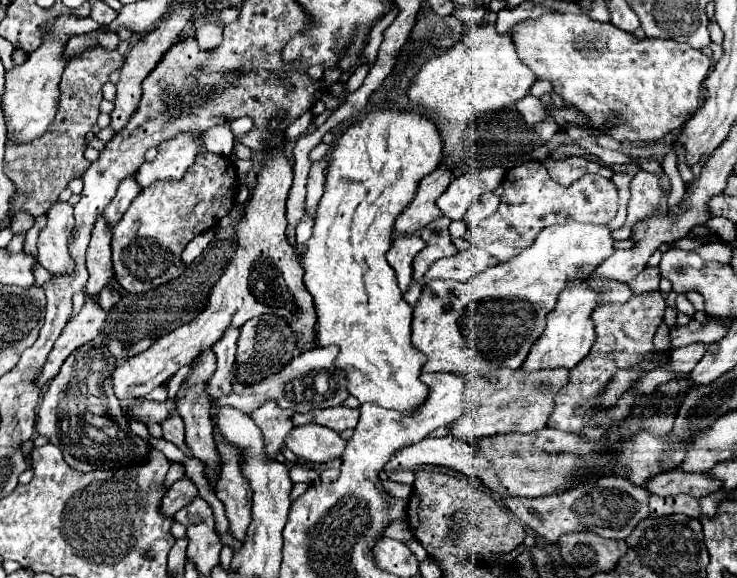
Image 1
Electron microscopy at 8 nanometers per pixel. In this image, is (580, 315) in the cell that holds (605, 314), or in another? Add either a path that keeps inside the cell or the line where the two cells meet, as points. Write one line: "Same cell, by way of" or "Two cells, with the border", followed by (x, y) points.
Two cells, with the border (569, 370), (577, 367), (578, 363), (588, 356), (589, 350), (596, 340), (591, 314), (594, 312), (594, 309), (599, 307), (600, 303)

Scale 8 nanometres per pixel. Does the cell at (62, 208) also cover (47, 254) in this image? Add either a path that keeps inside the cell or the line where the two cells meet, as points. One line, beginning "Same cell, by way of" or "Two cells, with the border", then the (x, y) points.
Same cell, by way of (49, 246)

